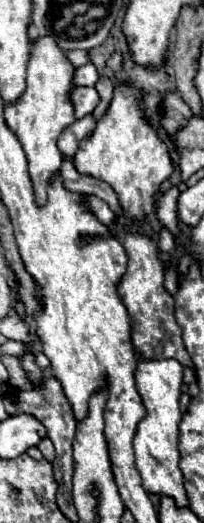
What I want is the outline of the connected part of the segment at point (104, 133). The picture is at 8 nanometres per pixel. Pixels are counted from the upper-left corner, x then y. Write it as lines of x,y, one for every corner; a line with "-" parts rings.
131,82
115,84
113,100
105,114
97,120
97,128
89,134
89,138
81,140
75,154
75,168
81,174
109,182
119,194
127,218
115,222
115,236
127,232
127,222
133,218
143,218
153,212
161,182
165,182
173,172
173,160
167,142
159,136
155,126
145,120
145,112
141,108
141,90
131,86

